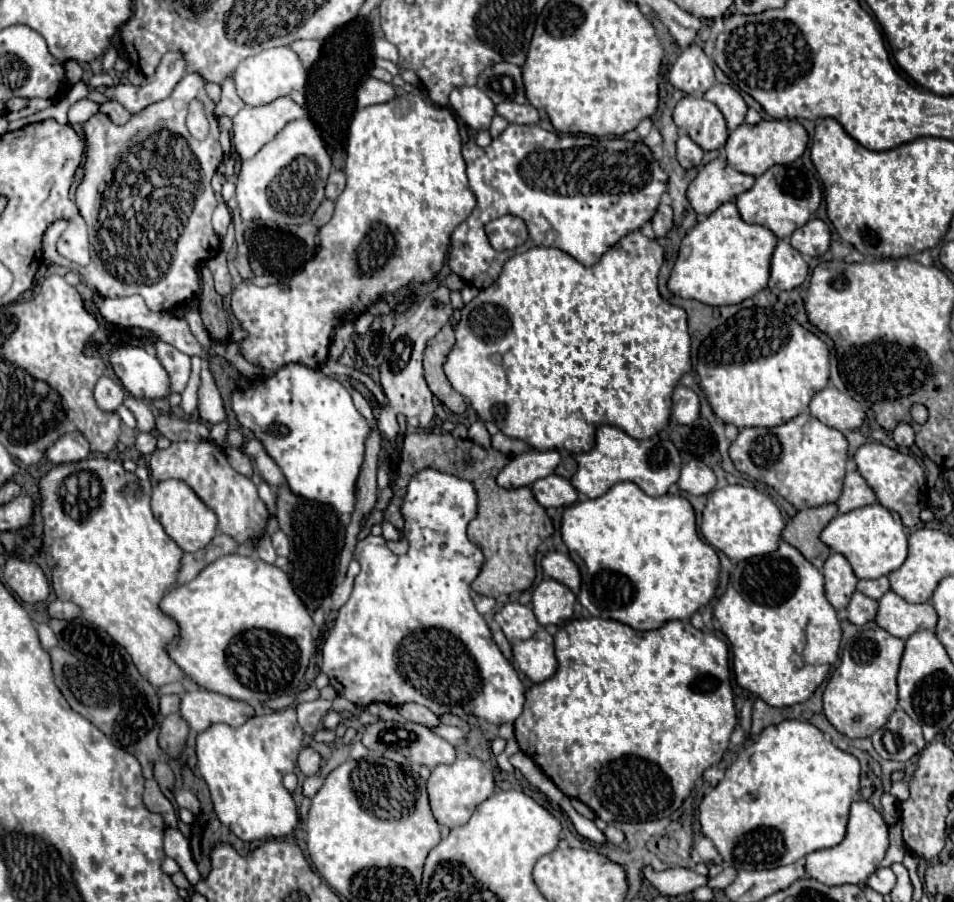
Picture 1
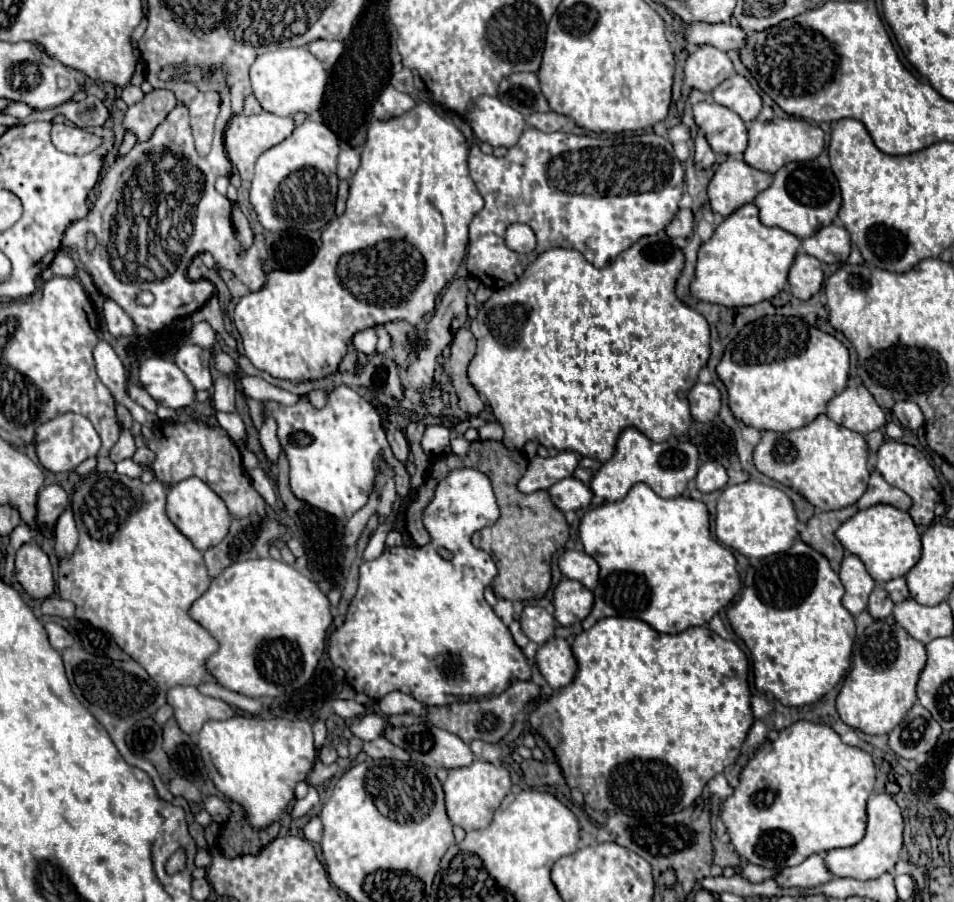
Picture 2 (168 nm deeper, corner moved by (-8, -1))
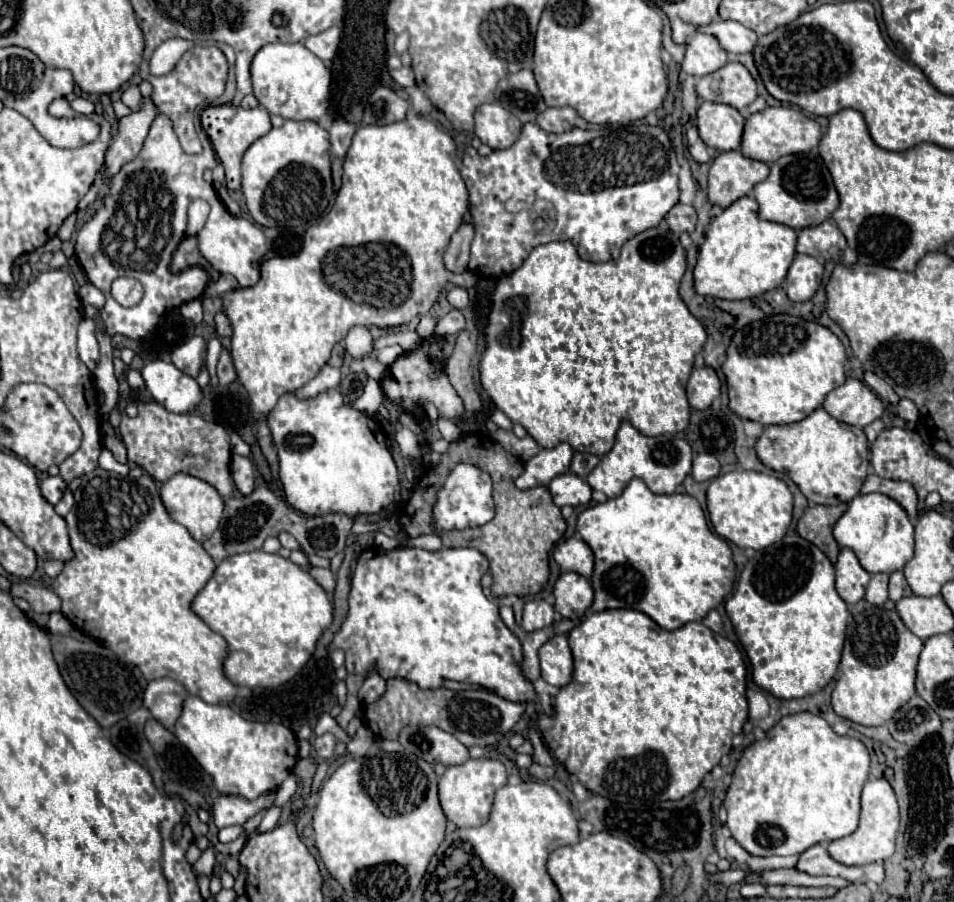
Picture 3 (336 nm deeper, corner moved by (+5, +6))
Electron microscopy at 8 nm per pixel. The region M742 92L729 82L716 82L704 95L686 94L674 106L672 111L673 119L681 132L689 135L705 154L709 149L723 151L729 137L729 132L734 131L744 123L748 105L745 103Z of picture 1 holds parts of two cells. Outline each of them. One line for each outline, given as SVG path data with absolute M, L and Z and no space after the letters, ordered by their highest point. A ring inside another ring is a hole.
M716 82L703 95L706 101L709 101L721 110L727 122L727 128L734 131L744 123L748 105L745 103L742 92L729 82Z
M686 94L675 104L672 116L677 128L689 135L705 154L709 149L723 151L729 137L725 116L703 95Z

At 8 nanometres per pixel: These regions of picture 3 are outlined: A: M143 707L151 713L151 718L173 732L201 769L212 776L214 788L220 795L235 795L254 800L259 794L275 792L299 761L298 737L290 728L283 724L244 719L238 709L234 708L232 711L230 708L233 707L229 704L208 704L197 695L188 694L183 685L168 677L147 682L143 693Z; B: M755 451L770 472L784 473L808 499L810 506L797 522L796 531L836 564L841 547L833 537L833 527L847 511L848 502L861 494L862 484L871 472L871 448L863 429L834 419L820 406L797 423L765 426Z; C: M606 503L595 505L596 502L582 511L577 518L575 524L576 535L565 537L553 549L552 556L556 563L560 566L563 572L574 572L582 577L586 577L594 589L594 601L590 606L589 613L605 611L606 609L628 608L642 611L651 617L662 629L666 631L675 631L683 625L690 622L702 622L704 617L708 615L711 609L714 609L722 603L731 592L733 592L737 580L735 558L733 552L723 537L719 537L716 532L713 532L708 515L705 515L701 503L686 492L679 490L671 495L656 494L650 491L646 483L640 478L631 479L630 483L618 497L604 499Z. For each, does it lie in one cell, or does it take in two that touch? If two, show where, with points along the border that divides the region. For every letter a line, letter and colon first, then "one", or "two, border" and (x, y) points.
A: two, border (189, 694), (181, 704), (180, 714), (175, 721), (173, 731)
B: two, border (810, 504), (832, 505), (839, 502), (847, 504)
C: two, border (576, 535), (593, 552), (593, 571), (589, 580)

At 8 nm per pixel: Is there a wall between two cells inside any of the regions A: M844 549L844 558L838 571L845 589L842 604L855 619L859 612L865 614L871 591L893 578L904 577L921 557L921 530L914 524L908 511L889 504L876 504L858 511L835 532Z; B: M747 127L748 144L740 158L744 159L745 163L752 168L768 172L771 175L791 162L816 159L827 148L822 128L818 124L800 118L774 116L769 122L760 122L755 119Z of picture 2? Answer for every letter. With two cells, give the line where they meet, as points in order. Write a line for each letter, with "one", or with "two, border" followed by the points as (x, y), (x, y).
A: two, border (844, 551), (850, 551), (862, 563), (868, 575), (877, 585)
B: one

